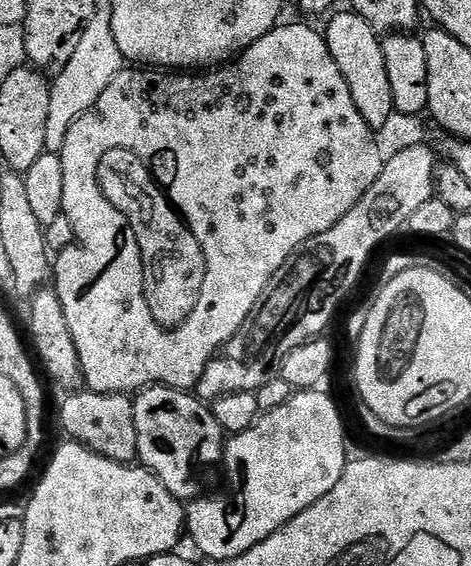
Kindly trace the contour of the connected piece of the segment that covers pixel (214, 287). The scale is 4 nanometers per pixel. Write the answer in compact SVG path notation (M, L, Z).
M278 24L277 28L272 29L267 35L263 35L263 39L259 39L236 59L230 60L204 75L182 75L177 71L158 71L153 67L126 67L115 75L115 79L111 79L111 87L107 87L107 91L103 91L103 95L99 95L99 103L95 103L95 107L91 107L91 111L83 114L71 127L71 131L67 131L67 143L63 143L59 156L63 163L63 216L71 219L73 243L68 245L62 253L56 254L55 281L57 277L57 282L55 282L55 288L59 295L59 303L63 303L63 315L67 315L67 327L71 327L71 339L75 339L75 351L79 351L81 376L88 388L100 393L127 393L130 395L147 389L150 385L169 385L172 389L192 390L209 360L219 352L221 346L229 341L231 335L235 335L235 331L239 331L239 327L247 319L247 315L251 315L251 311L257 305L257 300L263 295L263 291L269 280L275 275L275 271L279 271L279 267L283 267L286 259L303 242L333 227L347 211L351 211L351 207L355 207L355 203L369 190L371 183L375 183L375 179L379 179L383 156L381 157L381 149L377 146L378 134L369 126L367 119L363 119L363 115L359 115L359 107L355 107L355 99L351 99L351 87L347 87L347 79L343 79L343 71L339 71L335 59L331 59L331 51L325 42L324 32L317 30L316 33L309 25L285 24Z

